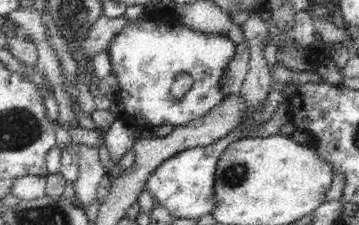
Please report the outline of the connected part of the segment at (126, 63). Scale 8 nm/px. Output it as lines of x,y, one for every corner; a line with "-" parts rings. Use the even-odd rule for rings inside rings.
148,16
128,19
124,28
110,41
107,48
111,62
111,72
118,79
118,92
115,102
121,106
122,117
127,124
137,129
161,127
162,124
173,124
174,128
188,124
206,116
212,108
222,104
224,95
220,90
221,76
232,60
235,52
234,43
227,34
209,34
196,32
182,24
163,24
-
180,73
189,74
193,78
190,90
180,101
170,96
170,86

